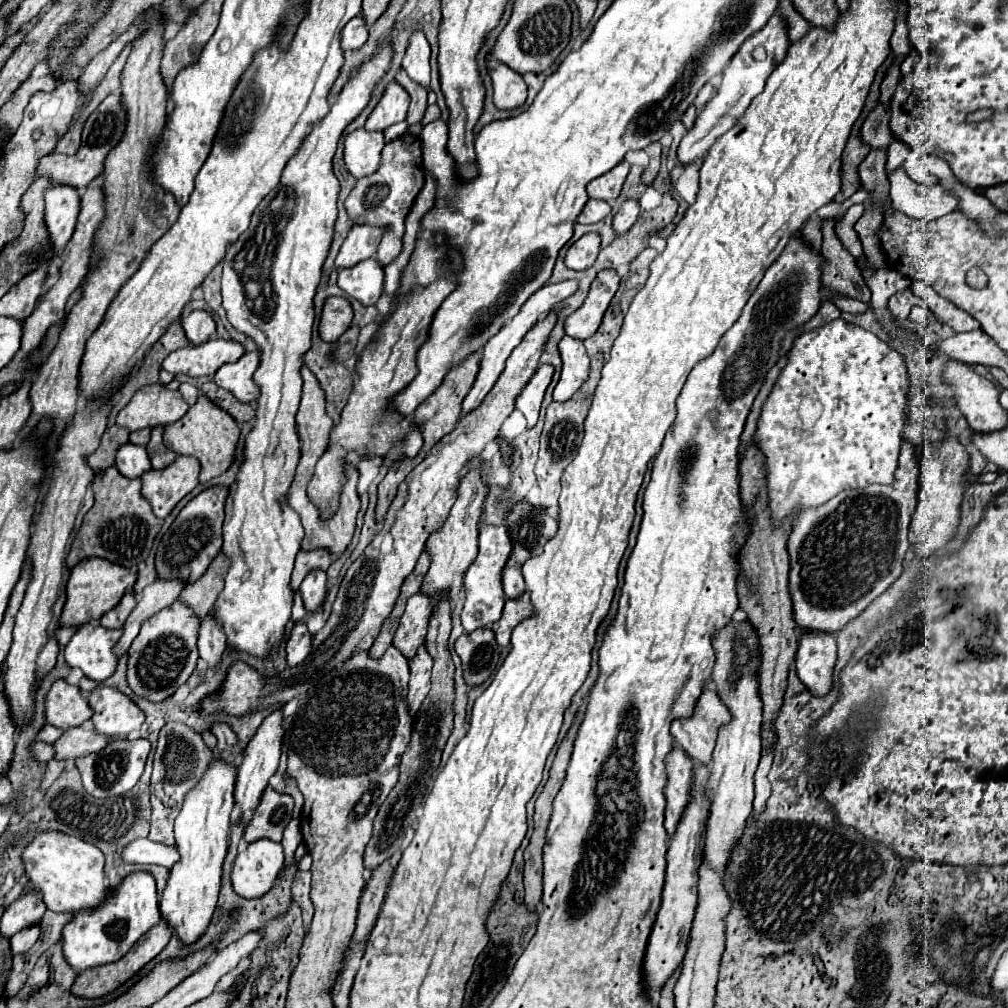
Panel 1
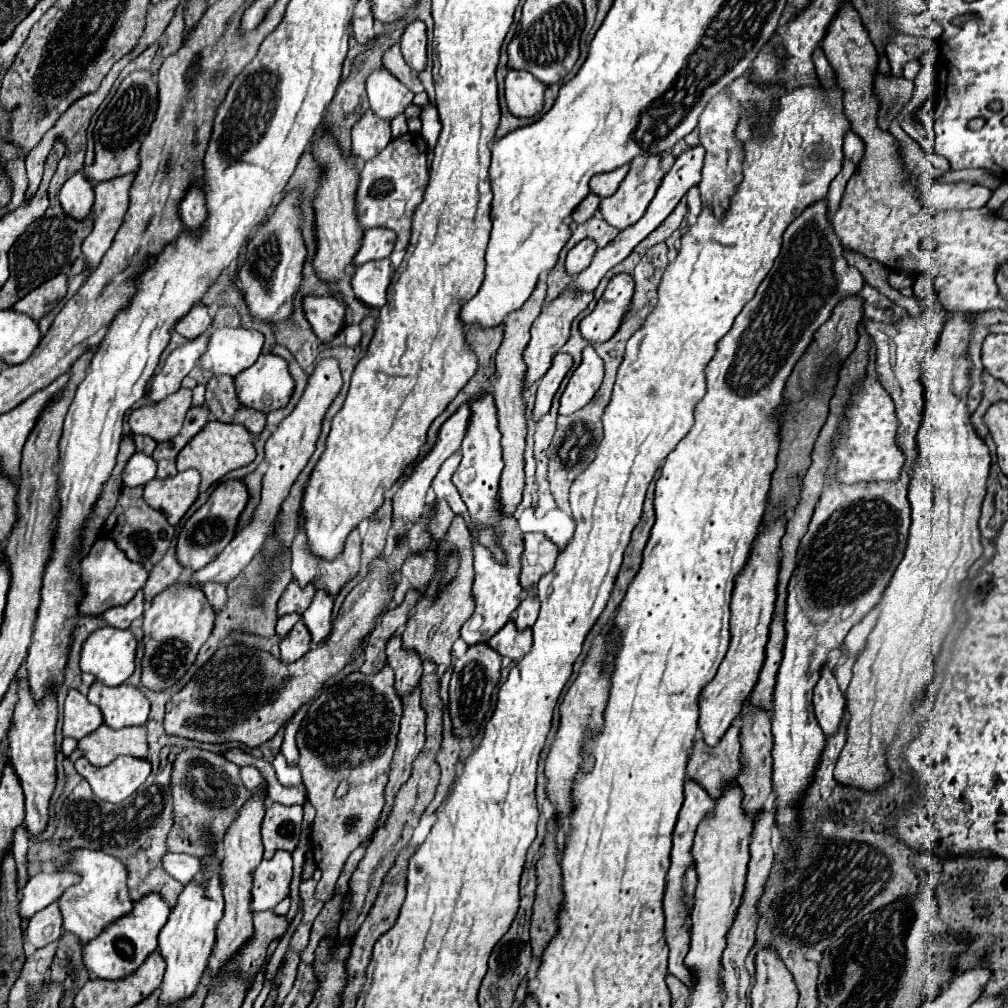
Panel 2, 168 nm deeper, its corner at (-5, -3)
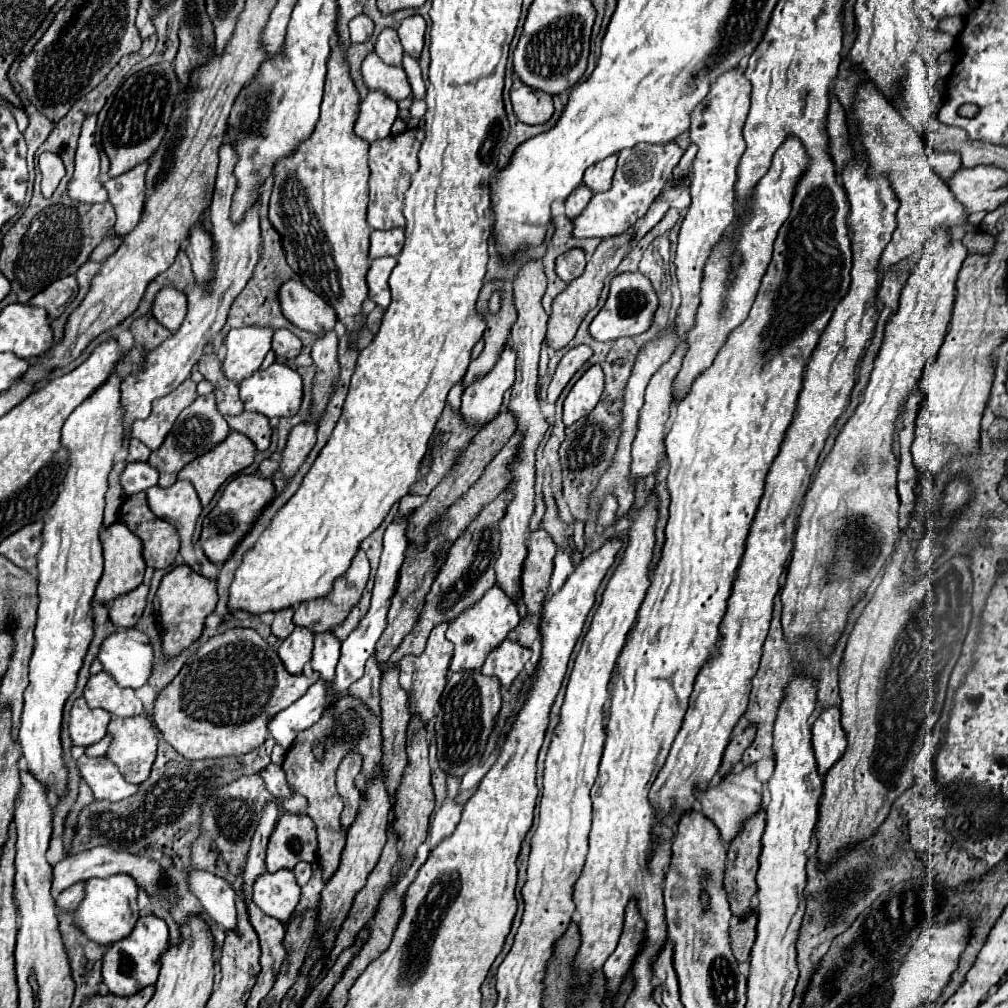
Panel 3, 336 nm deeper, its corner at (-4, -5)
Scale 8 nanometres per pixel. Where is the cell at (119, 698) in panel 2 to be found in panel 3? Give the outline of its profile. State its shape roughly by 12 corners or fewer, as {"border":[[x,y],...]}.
{"border":[[107,672],[89,678],[83,698],[113,718],[143,712],[135,690]]}

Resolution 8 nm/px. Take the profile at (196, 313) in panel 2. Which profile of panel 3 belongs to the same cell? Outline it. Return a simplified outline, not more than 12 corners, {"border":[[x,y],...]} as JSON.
{"border":[[163,288],[153,316],[167,330],[179,330],[187,316],[187,296]]}

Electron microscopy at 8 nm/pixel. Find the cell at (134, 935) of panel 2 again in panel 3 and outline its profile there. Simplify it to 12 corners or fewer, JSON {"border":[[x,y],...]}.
{"border":[[141,916],[107,946],[103,982],[131,996],[157,982],[169,928]]}

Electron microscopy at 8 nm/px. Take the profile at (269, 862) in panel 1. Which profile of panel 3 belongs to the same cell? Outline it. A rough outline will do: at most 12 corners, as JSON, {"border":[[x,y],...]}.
{"border":[[291,870],[263,872],[253,902],[285,922],[301,888]]}

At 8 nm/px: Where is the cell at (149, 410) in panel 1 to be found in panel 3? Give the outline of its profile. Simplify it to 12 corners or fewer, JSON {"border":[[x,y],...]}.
{"border":[[191,378],[153,402],[133,424],[133,438],[151,450],[163,444],[175,418],[197,398]]}

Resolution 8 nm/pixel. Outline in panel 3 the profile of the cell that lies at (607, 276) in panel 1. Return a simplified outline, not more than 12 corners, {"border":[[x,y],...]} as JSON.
{"border":[[647,276],[611,280],[589,332],[599,342],[649,330],[657,294]]}

